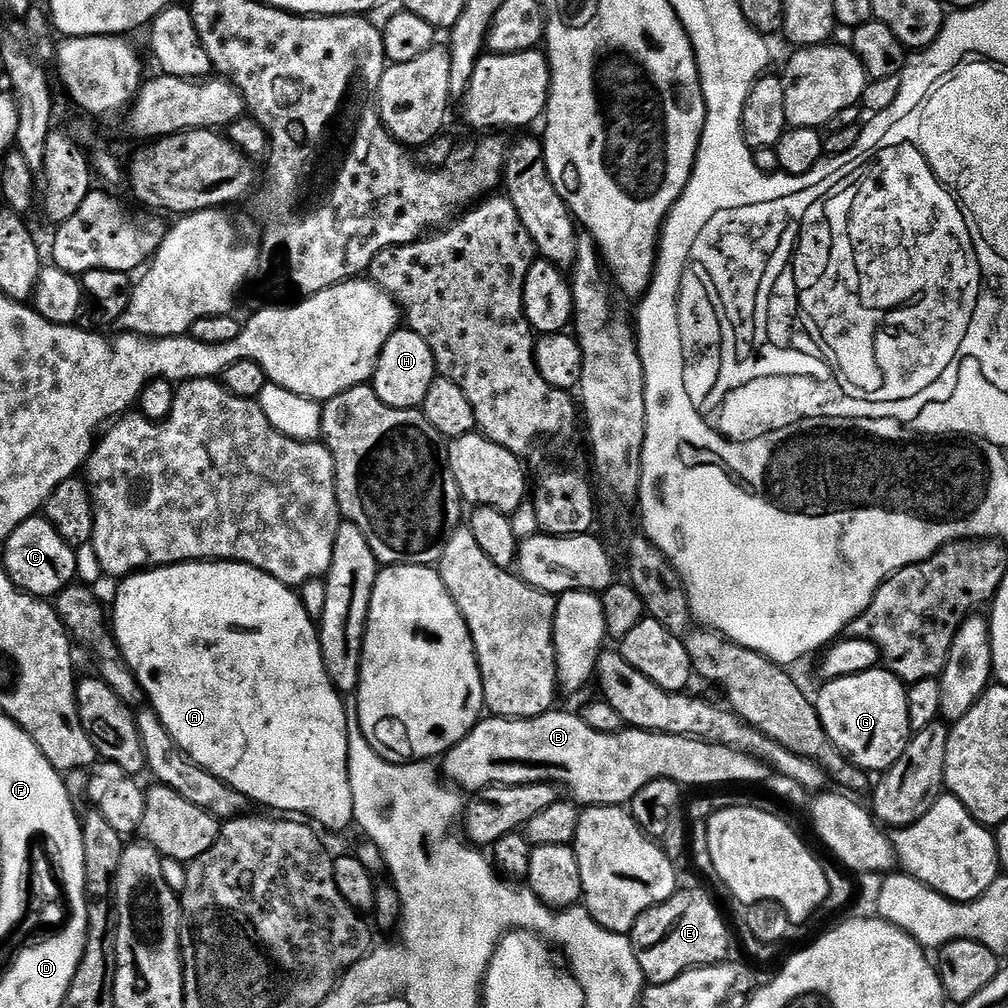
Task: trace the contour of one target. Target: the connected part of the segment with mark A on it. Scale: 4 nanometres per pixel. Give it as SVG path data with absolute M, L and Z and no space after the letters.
M223 558L181 560L131 572L119 581L116 605L110 608L110 628L116 637L116 644L122 650L124 661L130 666L147 703L155 710L160 721L172 735L172 739L193 763L200 765L209 775L217 776L228 787L247 796L249 801L256 803L257 800L258 803L265 804L268 807L265 809L275 810L280 814L299 814L301 817L311 818L321 829L329 828L332 832L344 832L348 827L351 829L355 821L354 794L348 777L350 712L349 709L348 712L344 709L345 697L336 688L326 662L323 661L320 629L317 621L307 612L301 600L301 593L295 587L281 582L279 575L271 576L268 572L271 571L252 562Z

